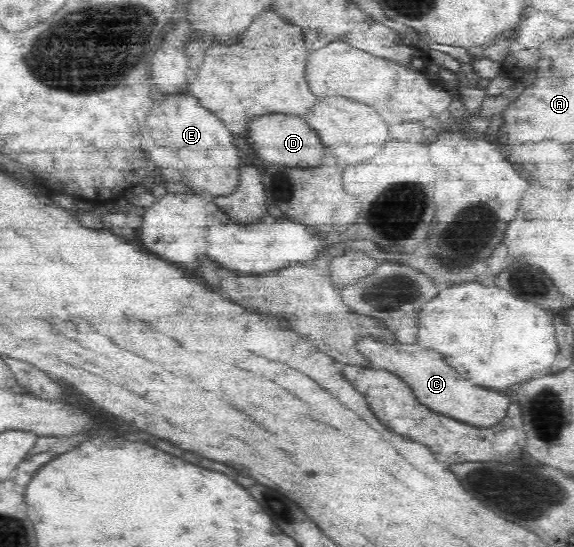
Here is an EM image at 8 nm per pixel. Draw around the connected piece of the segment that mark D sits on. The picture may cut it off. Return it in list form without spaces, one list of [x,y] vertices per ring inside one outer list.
[[[258,114],[248,122],[248,142],[258,154],[255,158],[266,160],[270,164],[286,164],[288,166],[316,166],[318,158],[324,154],[324,146],[320,144],[314,130],[294,114]]]

